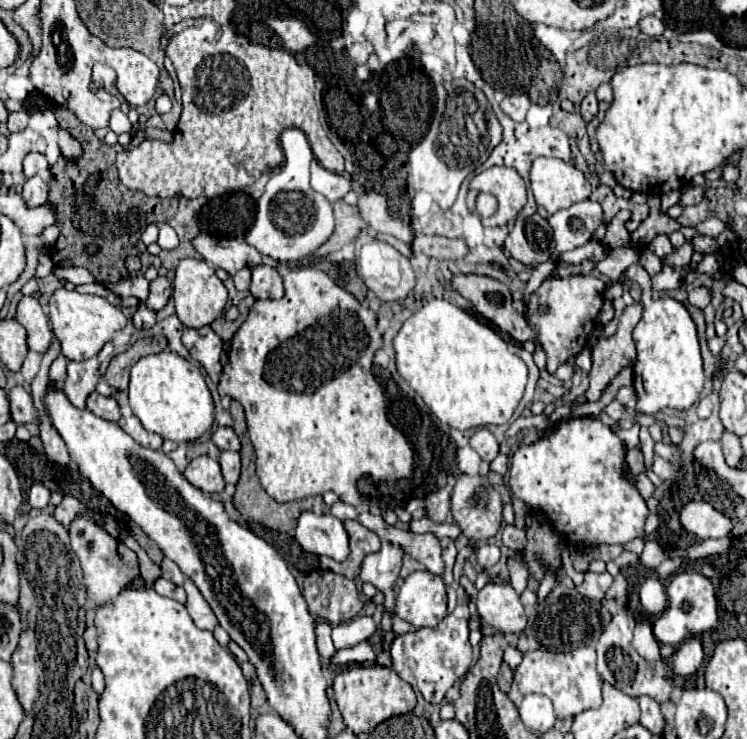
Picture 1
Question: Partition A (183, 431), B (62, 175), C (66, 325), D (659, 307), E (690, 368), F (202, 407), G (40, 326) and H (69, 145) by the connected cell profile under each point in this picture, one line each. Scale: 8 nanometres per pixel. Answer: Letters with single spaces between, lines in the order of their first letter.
A F
B
C
D E
G
H

